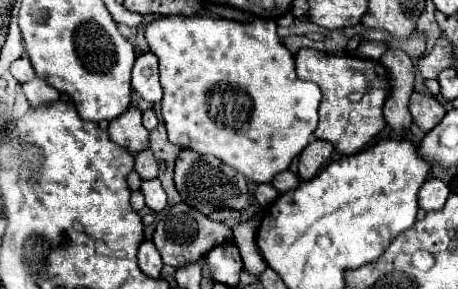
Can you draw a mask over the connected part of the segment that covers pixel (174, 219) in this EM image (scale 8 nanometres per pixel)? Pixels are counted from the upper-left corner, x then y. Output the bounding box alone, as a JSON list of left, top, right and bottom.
[152,204,232,268]

